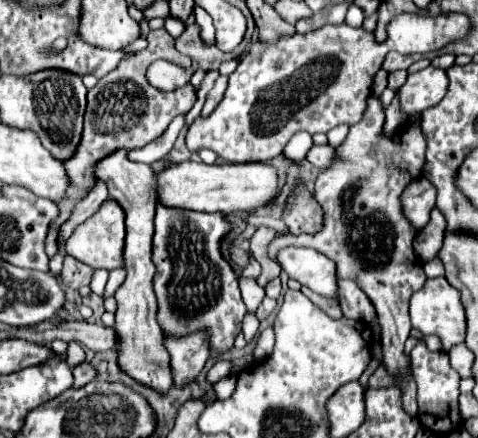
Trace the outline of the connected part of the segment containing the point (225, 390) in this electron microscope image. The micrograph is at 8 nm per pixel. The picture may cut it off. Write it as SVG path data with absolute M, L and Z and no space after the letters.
M224 377L224 379L220 379L220 381L216 381L214 385L212 385L212 389L216 391L216 397L218 399L226 399L226 395L230 395L232 391L234 391L234 385L236 385L236 377Z

